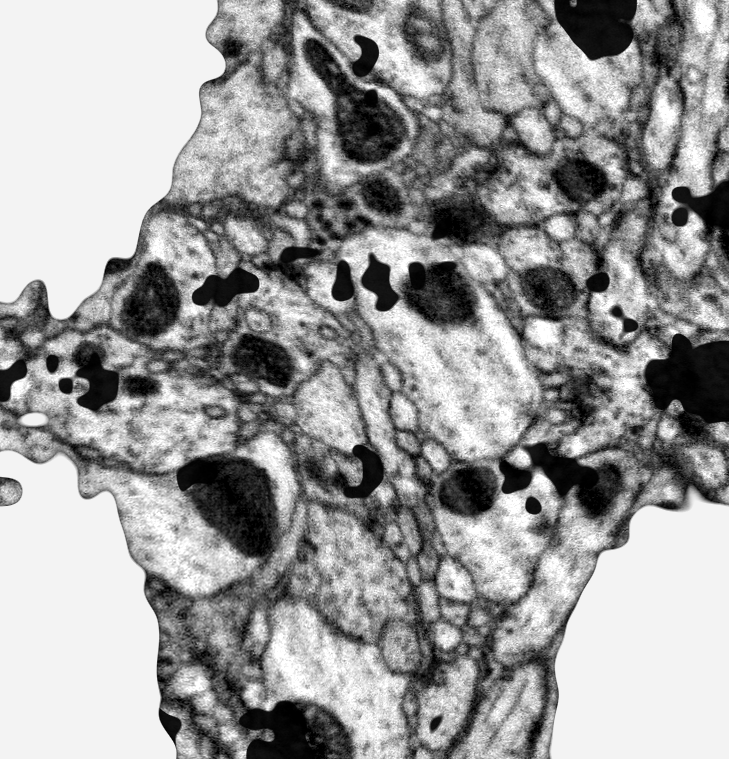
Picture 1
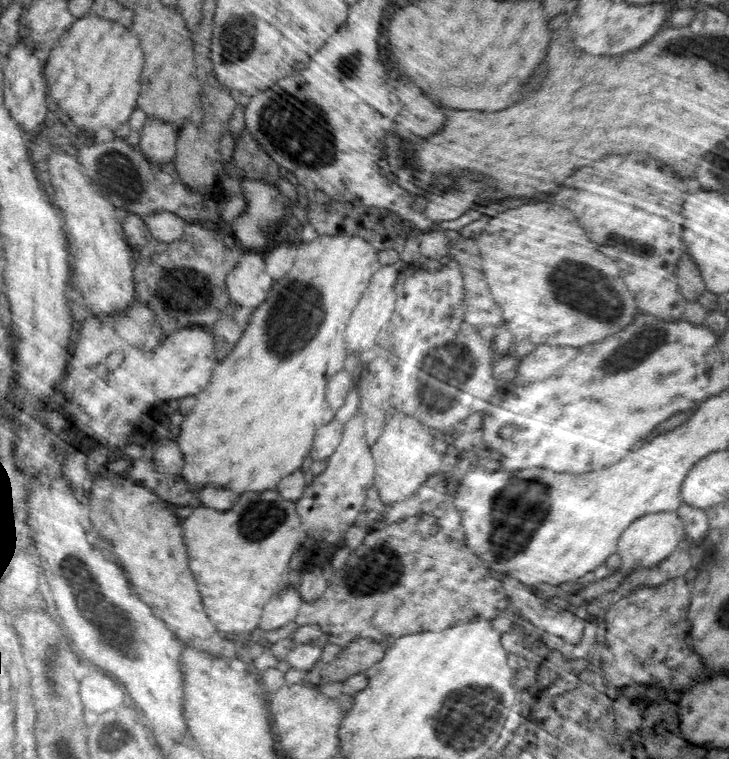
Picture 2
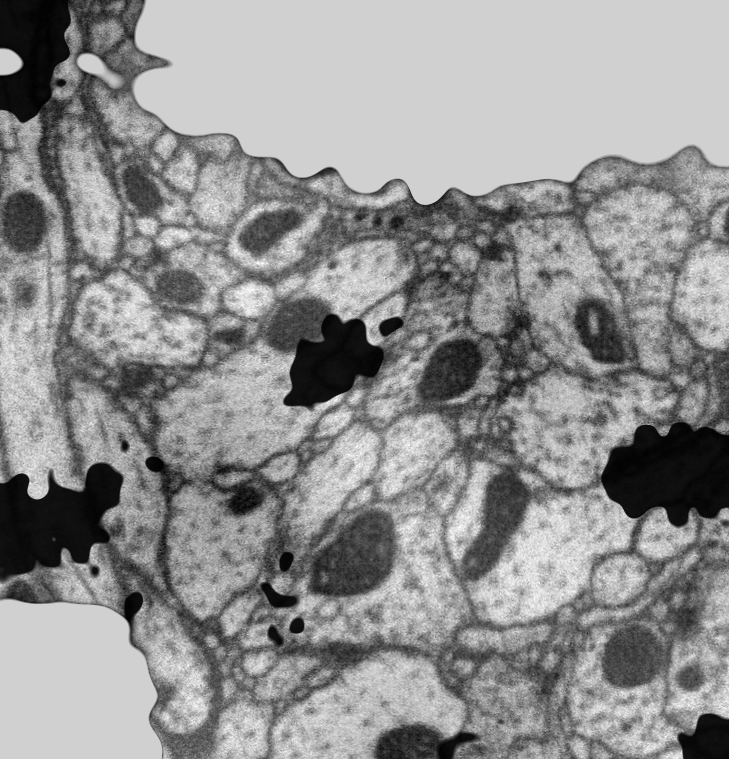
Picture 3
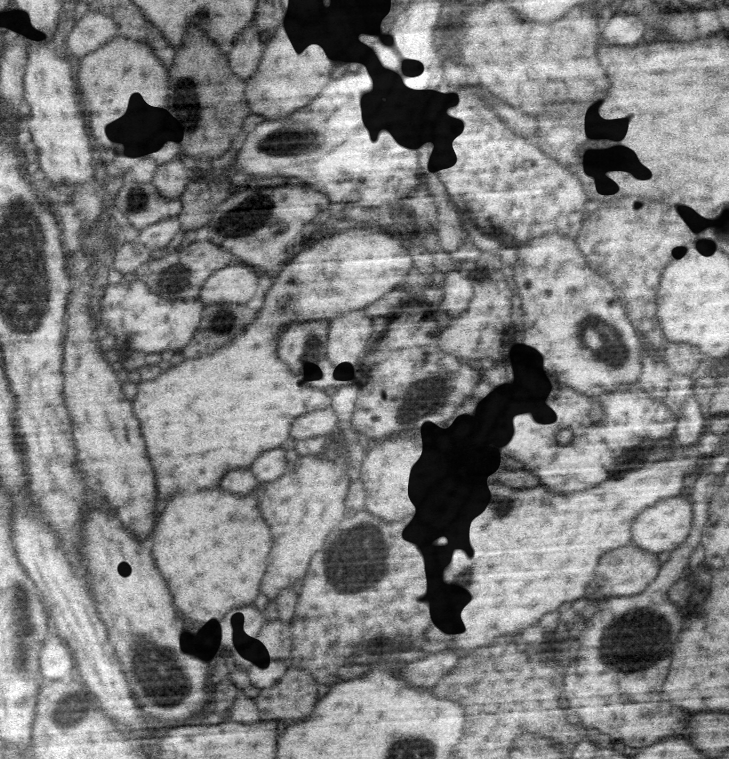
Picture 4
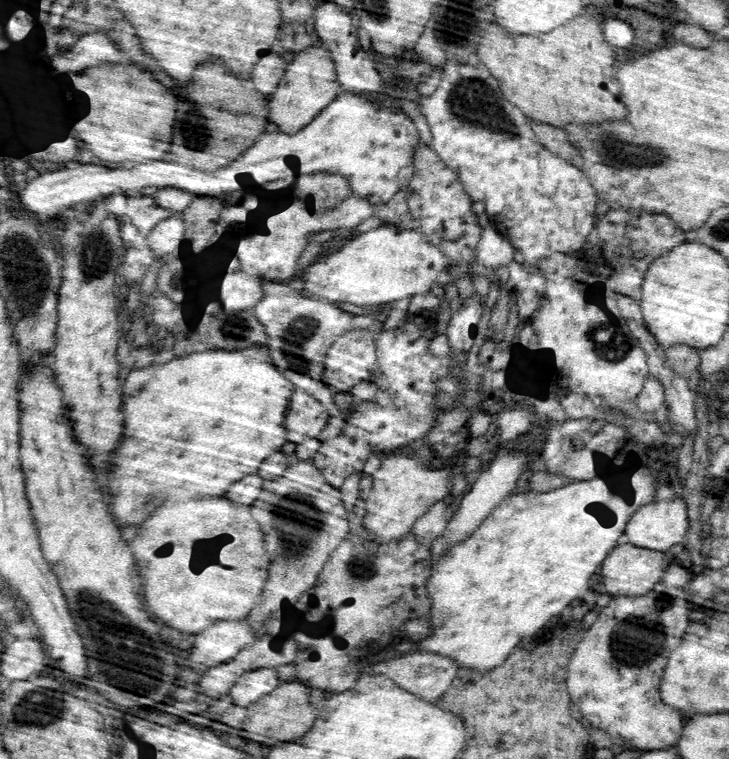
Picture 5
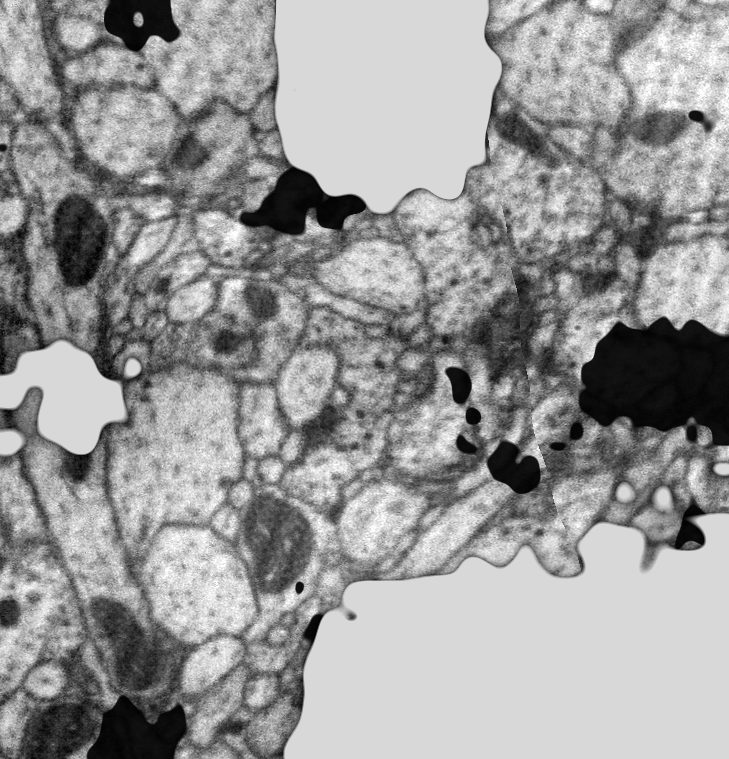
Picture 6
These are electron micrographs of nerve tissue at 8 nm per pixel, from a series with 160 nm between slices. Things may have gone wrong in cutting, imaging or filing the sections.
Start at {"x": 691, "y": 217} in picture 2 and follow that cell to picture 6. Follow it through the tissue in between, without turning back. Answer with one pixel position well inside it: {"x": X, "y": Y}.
{"x": 689, "y": 296}

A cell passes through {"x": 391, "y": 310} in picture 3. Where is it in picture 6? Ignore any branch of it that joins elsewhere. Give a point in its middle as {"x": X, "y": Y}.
{"x": 302, "y": 390}

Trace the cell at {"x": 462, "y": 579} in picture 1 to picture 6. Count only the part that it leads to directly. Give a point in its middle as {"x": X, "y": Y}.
{"x": 206, "y": 663}

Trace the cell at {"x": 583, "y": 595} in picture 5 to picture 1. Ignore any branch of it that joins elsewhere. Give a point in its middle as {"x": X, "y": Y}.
{"x": 206, "y": 523}

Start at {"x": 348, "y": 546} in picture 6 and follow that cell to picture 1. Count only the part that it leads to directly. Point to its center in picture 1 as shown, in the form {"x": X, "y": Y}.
{"x": 327, "y": 409}

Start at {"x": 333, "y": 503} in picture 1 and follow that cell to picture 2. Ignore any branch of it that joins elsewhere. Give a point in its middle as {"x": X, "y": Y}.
{"x": 376, "y": 514}

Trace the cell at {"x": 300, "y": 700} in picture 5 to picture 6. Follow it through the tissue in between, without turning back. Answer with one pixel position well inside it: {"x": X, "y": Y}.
{"x": 281, "y": 727}

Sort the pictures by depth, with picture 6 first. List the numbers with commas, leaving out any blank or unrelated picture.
6, 5, 4, 3, 2, 1

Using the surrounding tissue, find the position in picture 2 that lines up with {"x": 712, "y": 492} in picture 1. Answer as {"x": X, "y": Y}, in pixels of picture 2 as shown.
{"x": 32, "y": 561}

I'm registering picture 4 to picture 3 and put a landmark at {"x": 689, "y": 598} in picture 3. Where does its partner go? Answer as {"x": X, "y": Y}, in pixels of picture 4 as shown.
{"x": 694, "y": 583}

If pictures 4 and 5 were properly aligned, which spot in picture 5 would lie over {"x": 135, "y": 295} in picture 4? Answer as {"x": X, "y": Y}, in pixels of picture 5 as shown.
{"x": 143, "y": 288}

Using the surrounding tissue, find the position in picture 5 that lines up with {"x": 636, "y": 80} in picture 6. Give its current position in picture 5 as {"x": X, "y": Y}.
{"x": 644, "y": 113}

